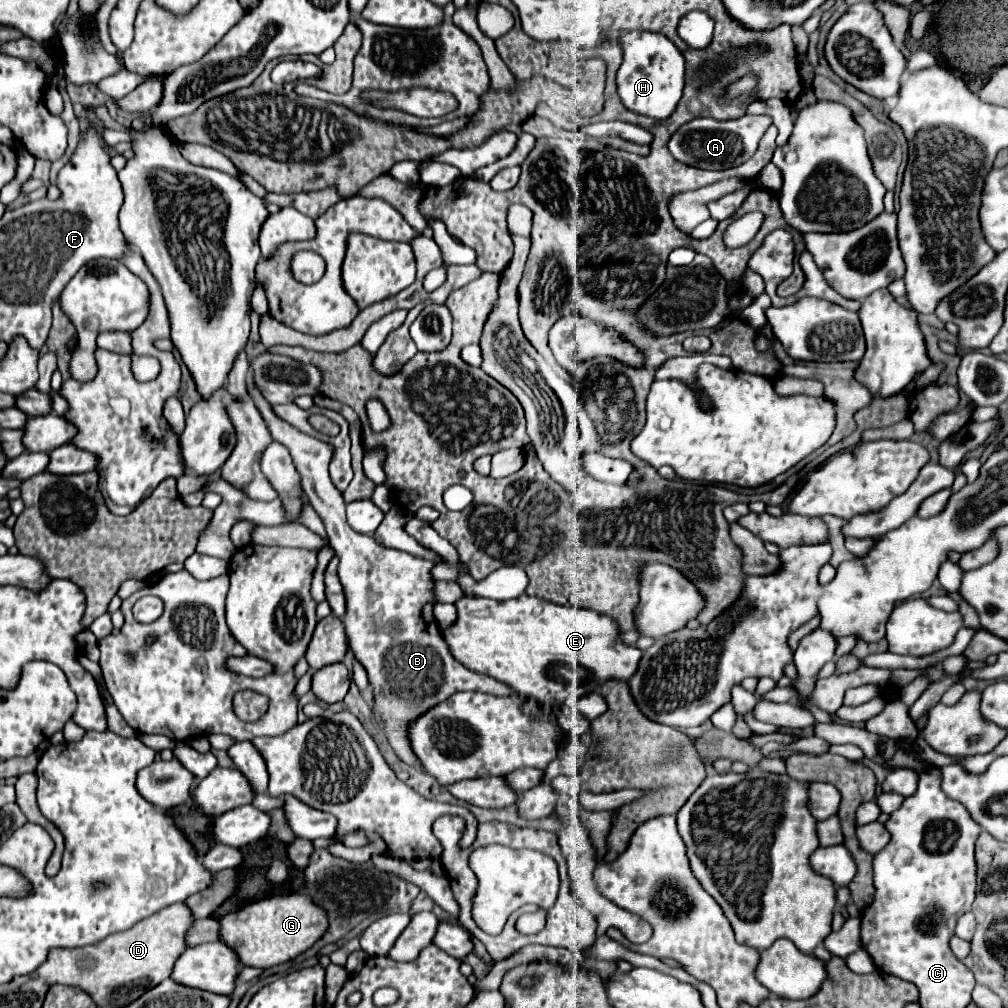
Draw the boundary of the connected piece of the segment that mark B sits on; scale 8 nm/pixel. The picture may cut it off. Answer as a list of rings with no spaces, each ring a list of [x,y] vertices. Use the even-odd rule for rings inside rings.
[[[248,372],[248,396],[260,410],[272,438],[290,450],[292,462],[300,474],[302,490],[310,498],[312,508],[324,520],[328,542],[336,550],[336,556],[340,556],[338,576],[346,594],[346,616],[342,622],[354,656],[368,672],[374,696],[372,710],[382,720],[384,734],[396,756],[412,768],[422,770],[408,744],[408,724],[412,724],[416,716],[422,716],[428,708],[434,708],[462,690],[478,690],[494,696],[514,696],[516,690],[492,680],[492,676],[480,676],[478,672],[456,664],[456,658],[448,652],[448,644],[444,644],[442,630],[434,618],[434,606],[438,604],[432,578],[434,562],[408,552],[384,548],[374,536],[364,536],[348,528],[342,492],[330,484],[328,476],[332,446],[306,436],[280,420],[264,396],[256,392],[252,372]]]

